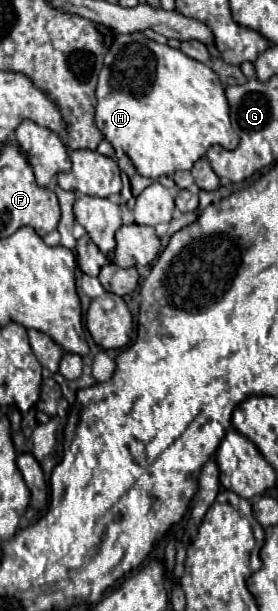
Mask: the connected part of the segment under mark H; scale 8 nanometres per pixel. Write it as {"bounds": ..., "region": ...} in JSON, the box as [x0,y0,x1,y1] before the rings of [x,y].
{"bounds":[95,33,239,179],"region":[[[143,33],[115,37],[99,73],[95,123],[113,149],[129,155],[137,173],[151,179],[191,169],[195,161],[205,157],[211,145],[221,145],[225,149],[235,149],[239,145],[239,135],[231,127],[229,105],[217,73],[209,65],[183,55],[179,49],[159,45]]]}

